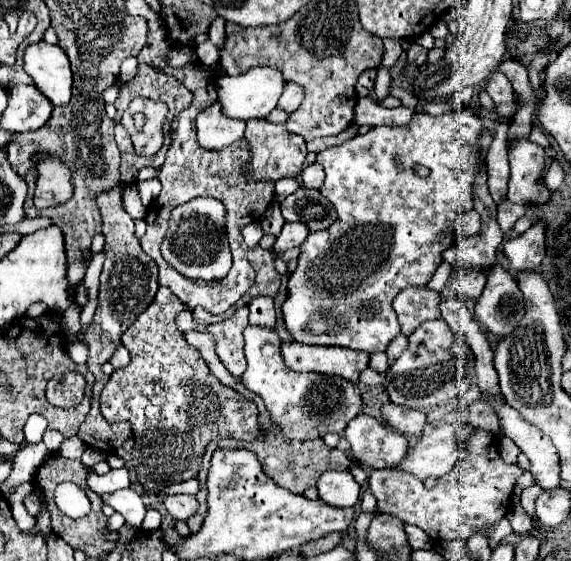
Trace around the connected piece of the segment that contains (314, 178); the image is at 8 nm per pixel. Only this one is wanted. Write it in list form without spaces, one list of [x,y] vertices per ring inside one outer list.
[[[315,161],[315,163],[307,165],[301,175],[303,175],[305,187],[309,187],[309,189],[319,189],[319,187],[323,185],[323,179],[325,179],[325,169],[323,169],[321,163]]]

